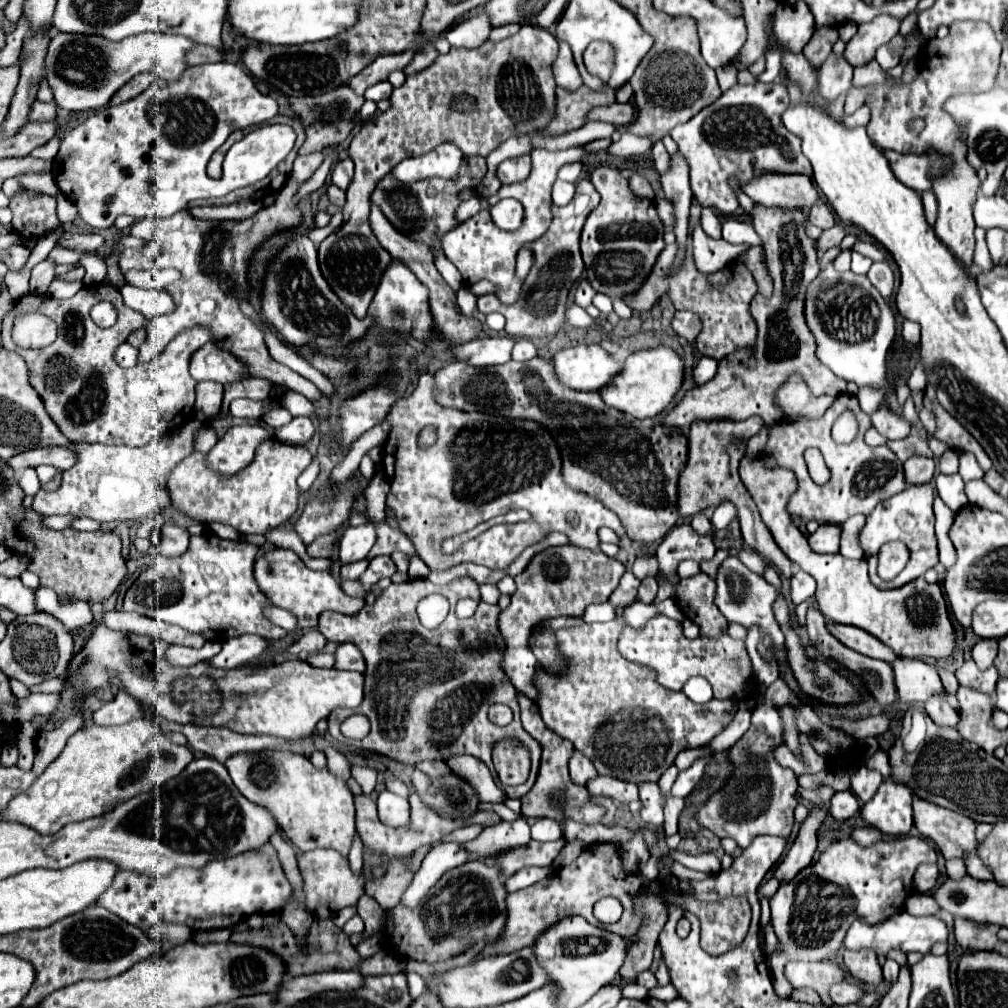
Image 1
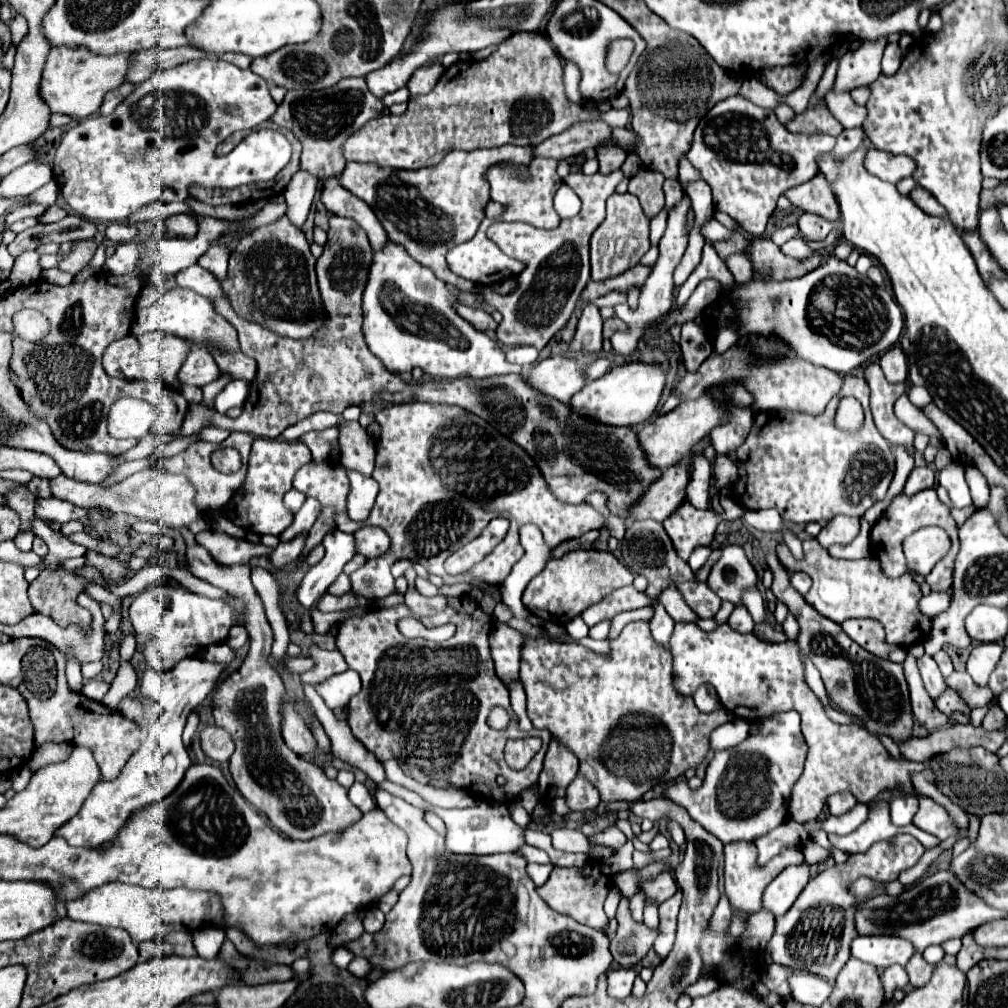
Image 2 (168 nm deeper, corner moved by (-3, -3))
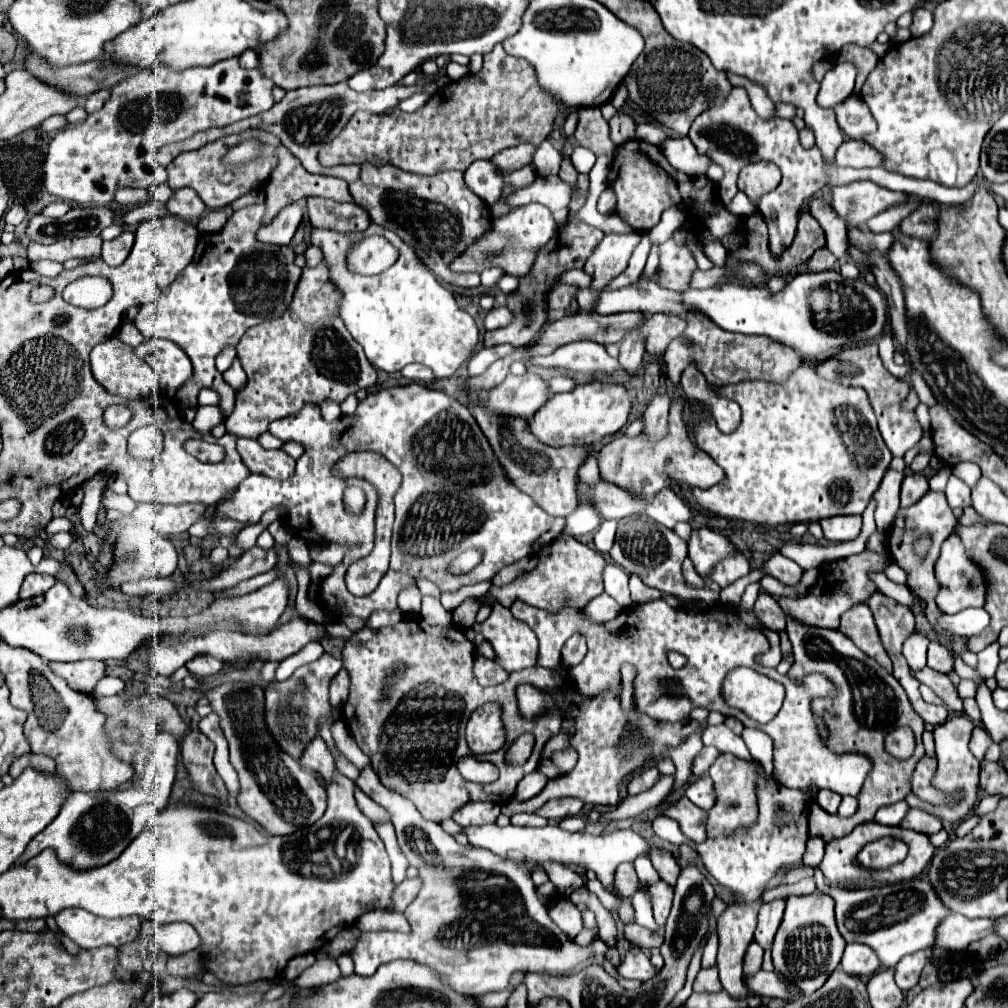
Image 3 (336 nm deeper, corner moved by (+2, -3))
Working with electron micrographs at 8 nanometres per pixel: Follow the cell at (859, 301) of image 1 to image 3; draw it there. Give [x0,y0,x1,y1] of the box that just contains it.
[598,244,888,363]

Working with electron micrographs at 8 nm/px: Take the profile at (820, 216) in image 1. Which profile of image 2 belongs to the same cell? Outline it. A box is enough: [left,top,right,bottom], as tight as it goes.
[799,213,833,241]

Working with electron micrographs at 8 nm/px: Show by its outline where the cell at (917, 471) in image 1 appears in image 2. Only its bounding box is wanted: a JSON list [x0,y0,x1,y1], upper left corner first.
[905,467,935,495]

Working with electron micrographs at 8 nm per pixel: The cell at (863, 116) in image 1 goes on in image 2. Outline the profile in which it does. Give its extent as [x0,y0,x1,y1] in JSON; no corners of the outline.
[833,127,865,161]

